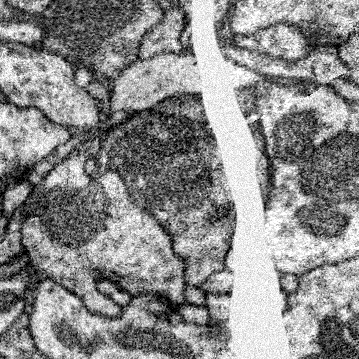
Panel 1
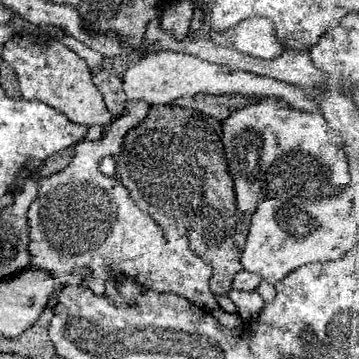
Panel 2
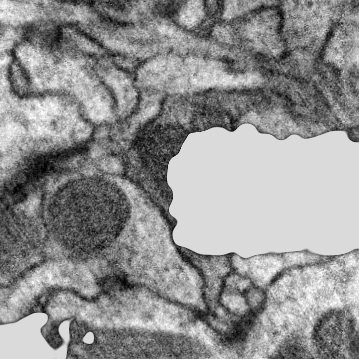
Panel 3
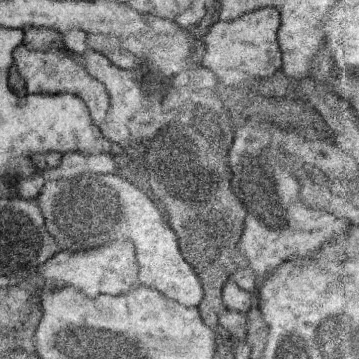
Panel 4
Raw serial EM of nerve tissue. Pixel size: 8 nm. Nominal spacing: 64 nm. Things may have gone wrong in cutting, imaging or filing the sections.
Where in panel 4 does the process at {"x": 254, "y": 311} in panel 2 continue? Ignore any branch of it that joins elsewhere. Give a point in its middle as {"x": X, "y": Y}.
{"x": 234, "y": 297}

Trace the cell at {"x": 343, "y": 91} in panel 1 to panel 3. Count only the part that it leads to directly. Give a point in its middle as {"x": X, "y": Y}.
{"x": 178, "y": 75}

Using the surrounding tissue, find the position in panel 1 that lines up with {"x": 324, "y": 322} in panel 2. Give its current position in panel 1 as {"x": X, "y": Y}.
{"x": 346, "y": 318}

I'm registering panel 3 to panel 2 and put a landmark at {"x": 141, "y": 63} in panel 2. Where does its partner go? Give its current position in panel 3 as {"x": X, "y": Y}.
{"x": 152, "y": 60}

